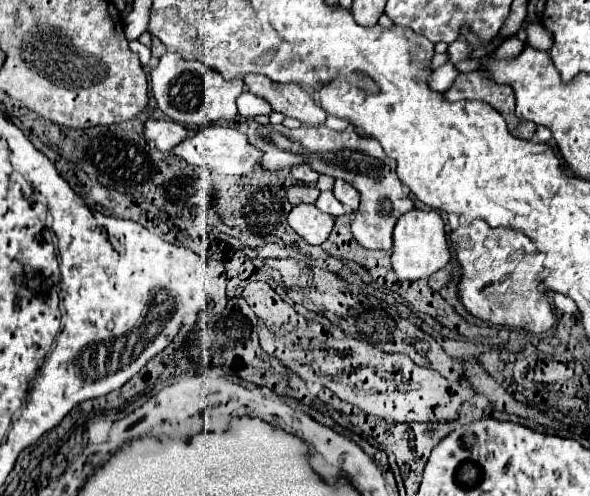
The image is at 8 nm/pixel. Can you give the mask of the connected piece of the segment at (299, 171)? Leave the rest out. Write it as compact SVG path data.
M307 164L297 166L295 170L291 170L291 174L293 174L301 184L309 184L309 186L313 186L313 184L317 182L317 178L319 178L319 174L317 174L315 170L311 170Z

